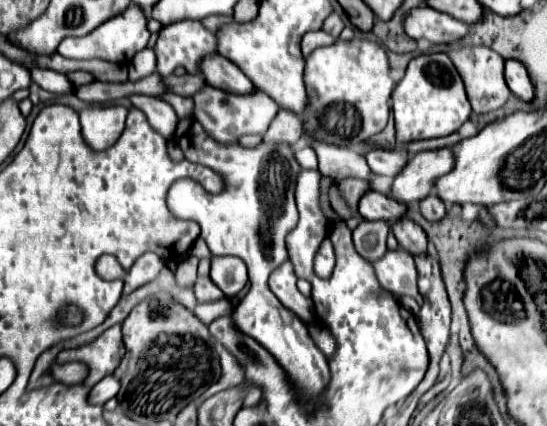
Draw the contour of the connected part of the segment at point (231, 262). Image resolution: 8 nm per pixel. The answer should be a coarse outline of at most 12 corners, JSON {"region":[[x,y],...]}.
{"region":[[212,257],[210,279],[234,297],[248,283],[240,257]]}

